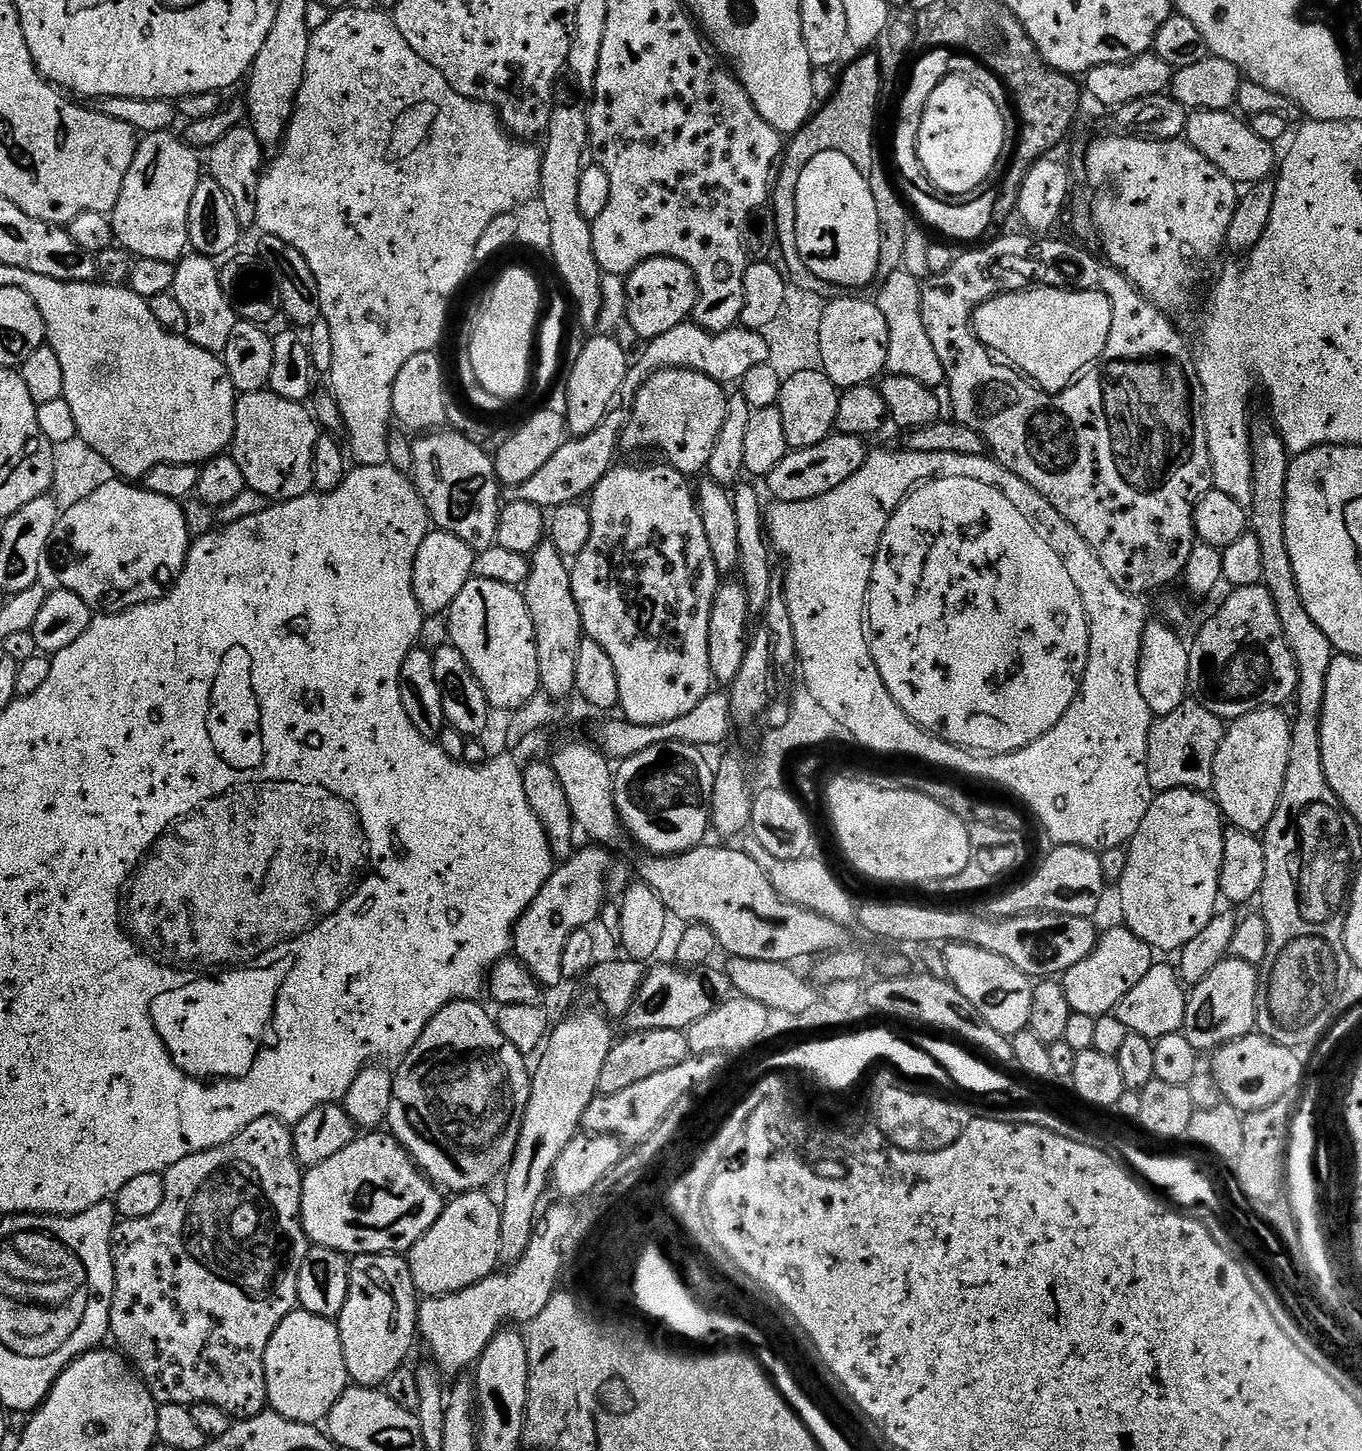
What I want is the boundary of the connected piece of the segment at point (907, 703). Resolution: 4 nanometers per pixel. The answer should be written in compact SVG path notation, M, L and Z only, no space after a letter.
M972 478L929 480L913 488L898 506L882 534L880 549L876 551L876 561L870 574L866 631L874 666L878 666L878 674L882 674L886 690L890 690L890 698L902 706L913 724L933 736L939 736L947 744L956 744L973 754L1017 752L1038 742L1042 734L1054 730L1062 714L1070 710L1074 698L1080 694L1080 683L1084 680L1088 661L1086 610L1082 606L1078 586L1074 586L1066 566L1062 566L1062 558L1058 558L1058 554L1054 554L1054 550L1050 550L1050 546L1038 538L1034 526L1022 518L1022 513L1000 490L974 482Z

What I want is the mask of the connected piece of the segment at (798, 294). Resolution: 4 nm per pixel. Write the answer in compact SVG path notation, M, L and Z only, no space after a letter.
M789 287L777 317L762 329L769 364L780 380L786 381L803 371L821 369L821 318L826 300L812 292Z

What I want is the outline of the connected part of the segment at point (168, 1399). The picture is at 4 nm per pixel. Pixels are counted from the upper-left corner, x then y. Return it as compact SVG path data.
M274 1116L258 1118L258 1122L250 1122L250 1126L246 1126L246 1130L230 1138L230 1142L214 1146L214 1150L190 1154L182 1158L182 1162L174 1162L174 1166L170 1166L168 1171L163 1173L163 1178L166 1194L162 1197L162 1206L158 1206L158 1210L154 1210L150 1218L121 1219L112 1235L116 1285L110 1310L111 1339L116 1339L115 1347L130 1361L157 1405L213 1404L233 1418L256 1416L269 1407L264 1377L266 1346L276 1327L297 1307L298 1274L310 1247L308 1235L300 1225L304 1172L300 1163L296 1161L296 1151L292 1145L292 1128Z

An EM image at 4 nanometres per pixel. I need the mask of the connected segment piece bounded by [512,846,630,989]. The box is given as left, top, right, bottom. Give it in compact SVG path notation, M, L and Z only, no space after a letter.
M587 846L568 857L553 871L551 878L542 886L538 898L522 914L520 923L512 934L515 959L534 974L545 989L562 984L562 950L566 938L578 928L588 928L600 919L602 906L610 898L619 897L628 889L628 868L615 856L615 851L604 846Z

